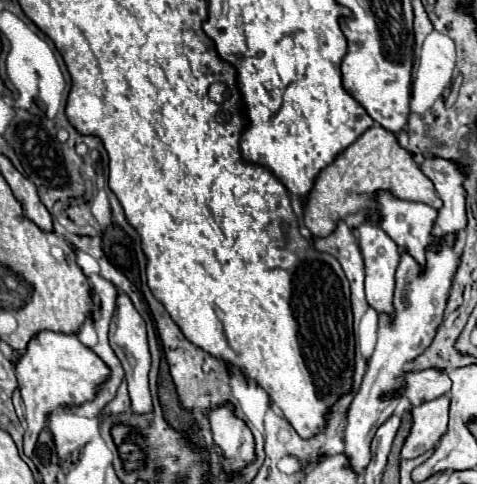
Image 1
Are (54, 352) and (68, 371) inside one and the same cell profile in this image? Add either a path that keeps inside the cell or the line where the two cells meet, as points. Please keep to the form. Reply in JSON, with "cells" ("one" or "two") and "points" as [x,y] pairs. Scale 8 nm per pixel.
{"cells":"one","points":[[58,375]]}

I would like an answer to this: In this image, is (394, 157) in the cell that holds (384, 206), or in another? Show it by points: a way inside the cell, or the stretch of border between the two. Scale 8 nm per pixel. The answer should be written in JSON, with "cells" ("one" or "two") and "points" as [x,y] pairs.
{"cells":"two","points":[[372,208],[375,205],[373,194],[377,190],[390,190],[395,196],[403,200],[422,202],[438,211]]}

